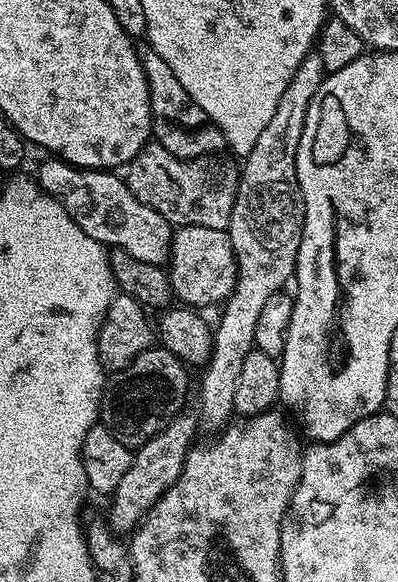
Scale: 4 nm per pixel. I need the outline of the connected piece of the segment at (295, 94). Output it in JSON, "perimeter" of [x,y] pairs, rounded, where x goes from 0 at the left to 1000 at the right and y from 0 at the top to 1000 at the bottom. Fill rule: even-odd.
{"perimeter":[[[774,93],[729,136],[716,160],[706,162],[693,194],[656,223],[636,258],[608,277],[601,328],[590,333],[580,380],[565,393],[590,431],[590,497],[558,524],[550,558],[538,558],[535,601],[508,634],[510,655],[500,660],[495,713],[500,734],[513,744],[548,744],[583,720],[595,684],[595,648],[606,643],[616,615],[641,598],[646,545],[666,519],[676,519],[686,505],[714,500],[739,476],[761,400],[761,335],[741,284],[746,251],[754,249],[776,175],[804,153],[817,131],[802,93]]]}

